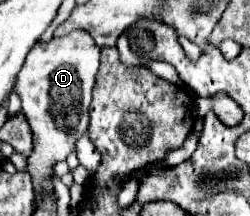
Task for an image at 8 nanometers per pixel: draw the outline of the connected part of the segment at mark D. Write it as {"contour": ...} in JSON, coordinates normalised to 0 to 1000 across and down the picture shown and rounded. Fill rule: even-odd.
{"contour":[[[296,139],[200,194],[152,194],[72,343],[64,435],[88,463],[88,519],[136,620],[136,704],[112,731],[112,796],[168,926],[176,889],[208,880],[200,806],[232,741],[264,741],[272,704],[304,685],[304,648],[352,593],[352,491],[368,463],[376,352],[392,333],[400,222],[336,139]]]}

